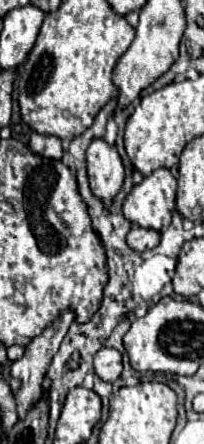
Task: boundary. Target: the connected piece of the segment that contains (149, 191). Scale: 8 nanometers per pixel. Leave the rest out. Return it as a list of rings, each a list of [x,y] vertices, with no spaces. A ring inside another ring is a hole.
[[[157,169],[145,177],[123,201],[123,215],[145,229],[161,231],[175,211],[177,181],[169,169]]]

